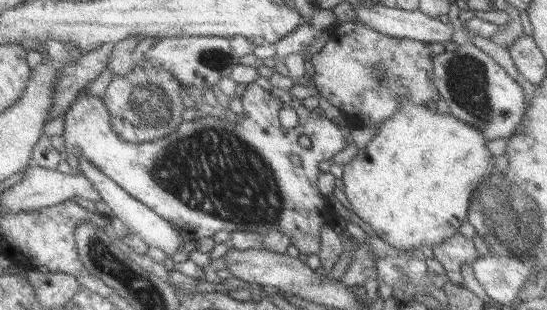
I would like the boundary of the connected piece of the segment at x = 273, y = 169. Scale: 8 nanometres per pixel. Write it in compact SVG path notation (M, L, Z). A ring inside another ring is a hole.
M256 82L246 85L241 101L245 116L239 116L239 124L205 113L191 122L182 121L175 131L161 139L133 143L123 141L115 133L105 102L83 88L63 115L65 155L71 153L86 159L121 189L137 198L143 205L149 206L149 209L155 211L162 219L181 229L189 238L198 241L221 231L251 231L259 235L279 231L289 237L291 245L297 247L301 254L317 255L321 247L321 228L333 219L333 213L327 207L329 203L326 197L317 189L317 177L320 174L318 167L321 161L332 161L333 156L345 147L346 139L341 132L342 128L323 115L319 116L319 109L311 110L305 107L296 97L292 98L291 107L298 115L297 126L284 128L278 115L286 106L285 103ZM303 134L311 139L309 148L303 148L299 144L299 136ZM293 155L301 158L301 166L293 164Z

